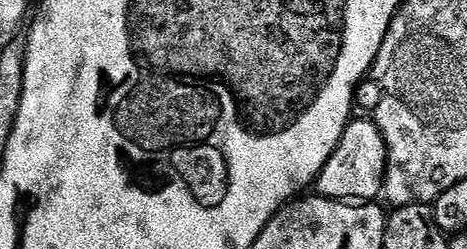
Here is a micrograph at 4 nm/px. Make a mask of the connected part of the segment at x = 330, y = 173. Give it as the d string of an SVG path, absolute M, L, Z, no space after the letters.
M371 119L365 121L350 120L349 126L343 131L331 159L317 176L315 189L328 201L346 203L373 203L382 196L385 188L385 164L389 152L385 146L379 127Z

